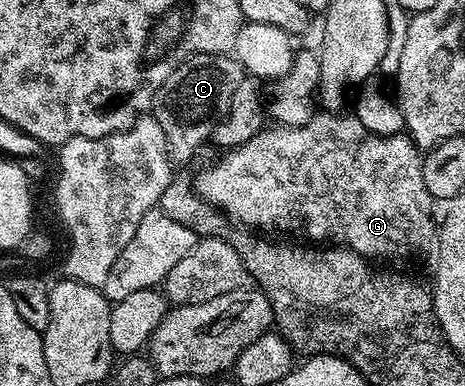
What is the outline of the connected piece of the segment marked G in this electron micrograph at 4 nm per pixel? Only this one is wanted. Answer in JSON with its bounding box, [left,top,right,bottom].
[196,110,436,262]

